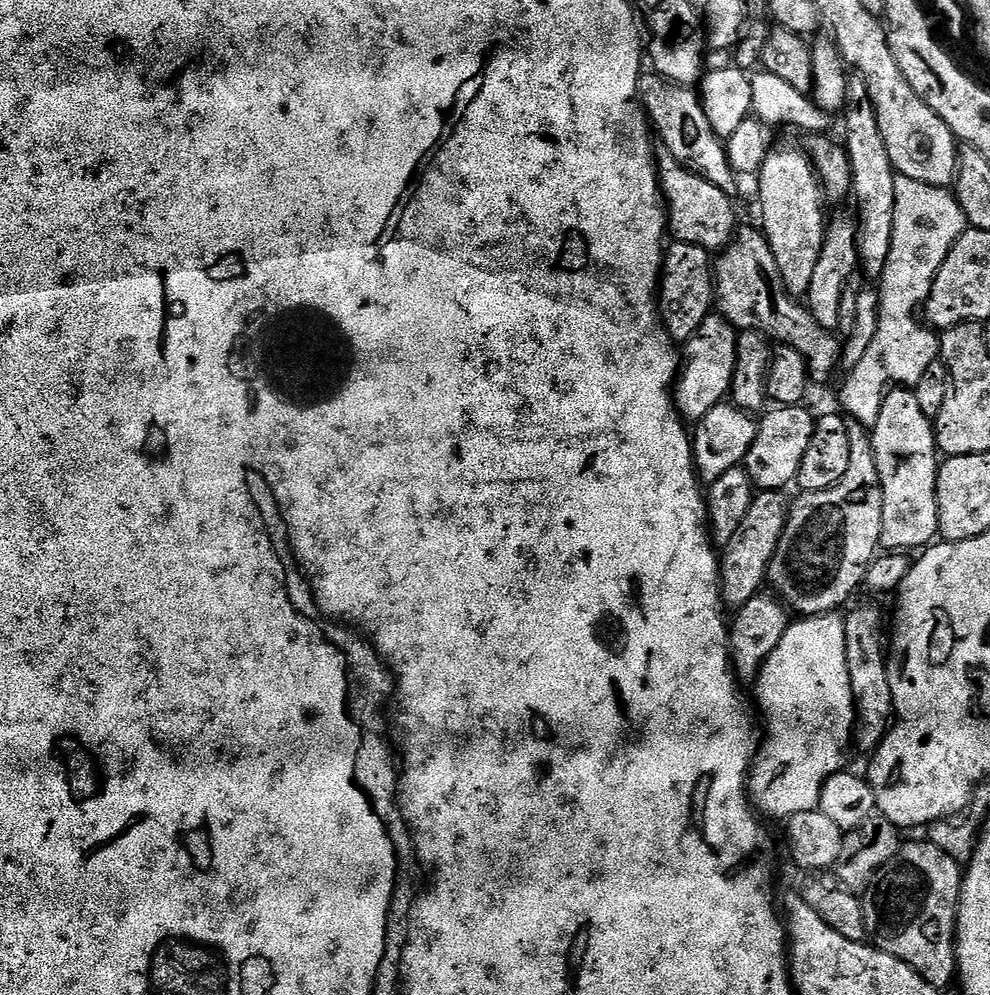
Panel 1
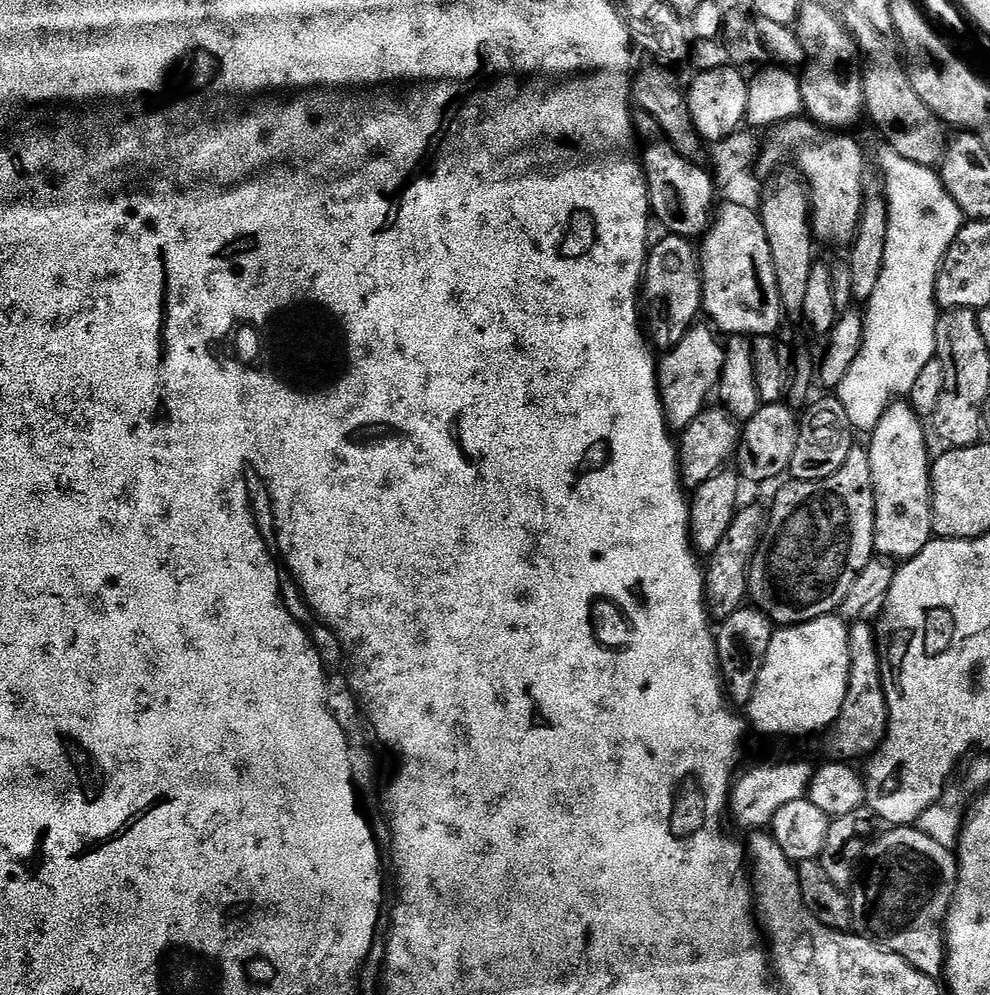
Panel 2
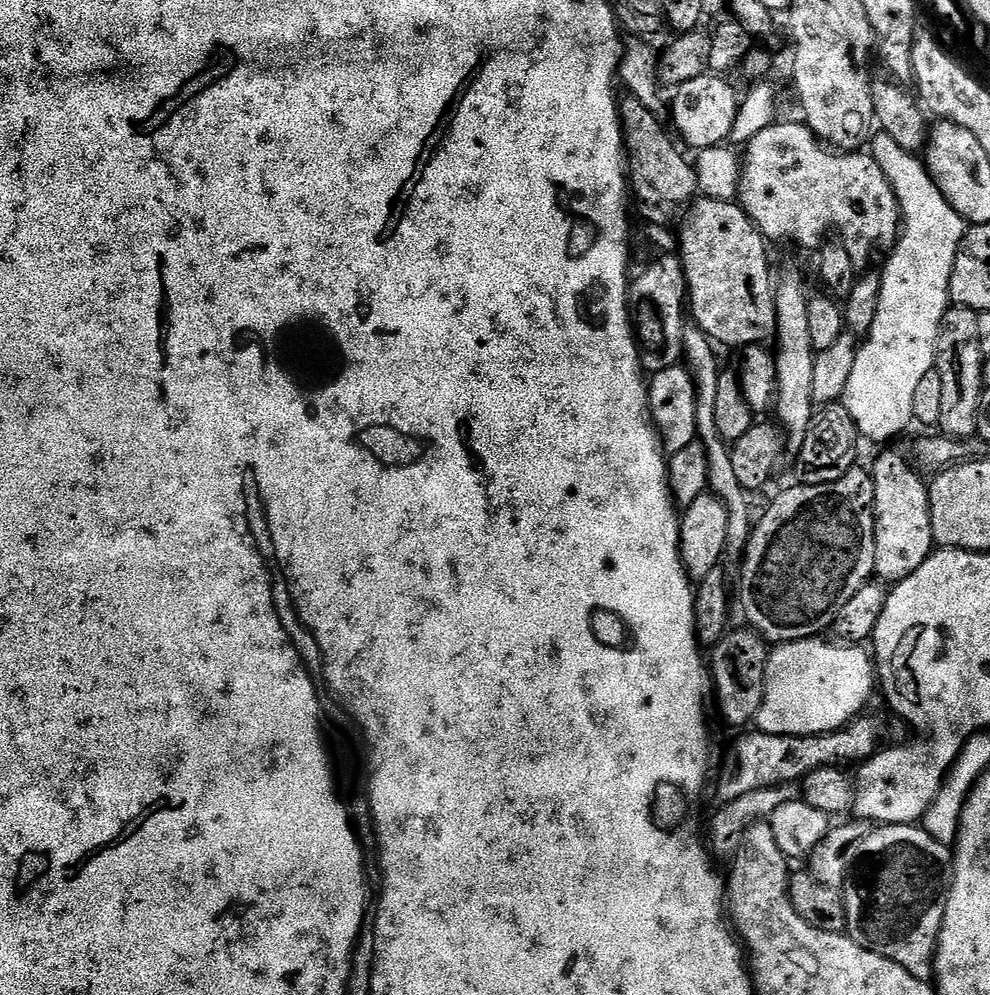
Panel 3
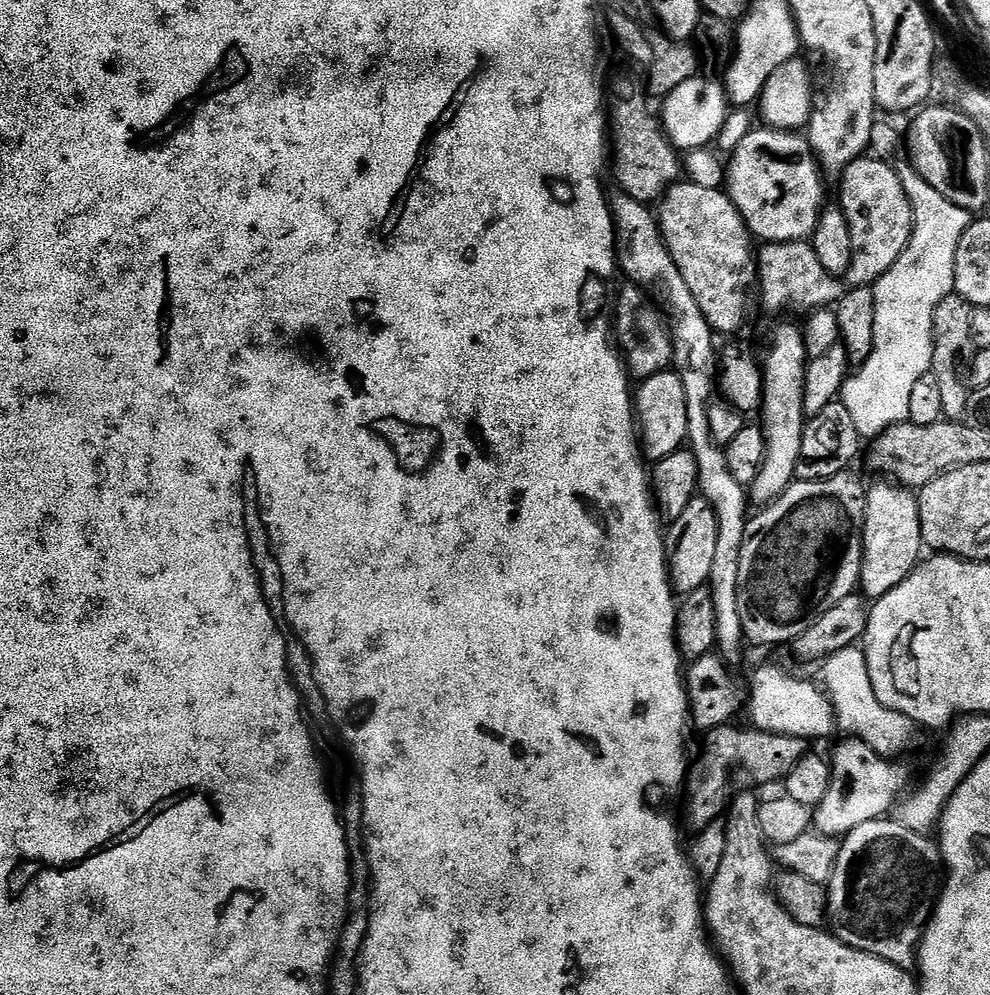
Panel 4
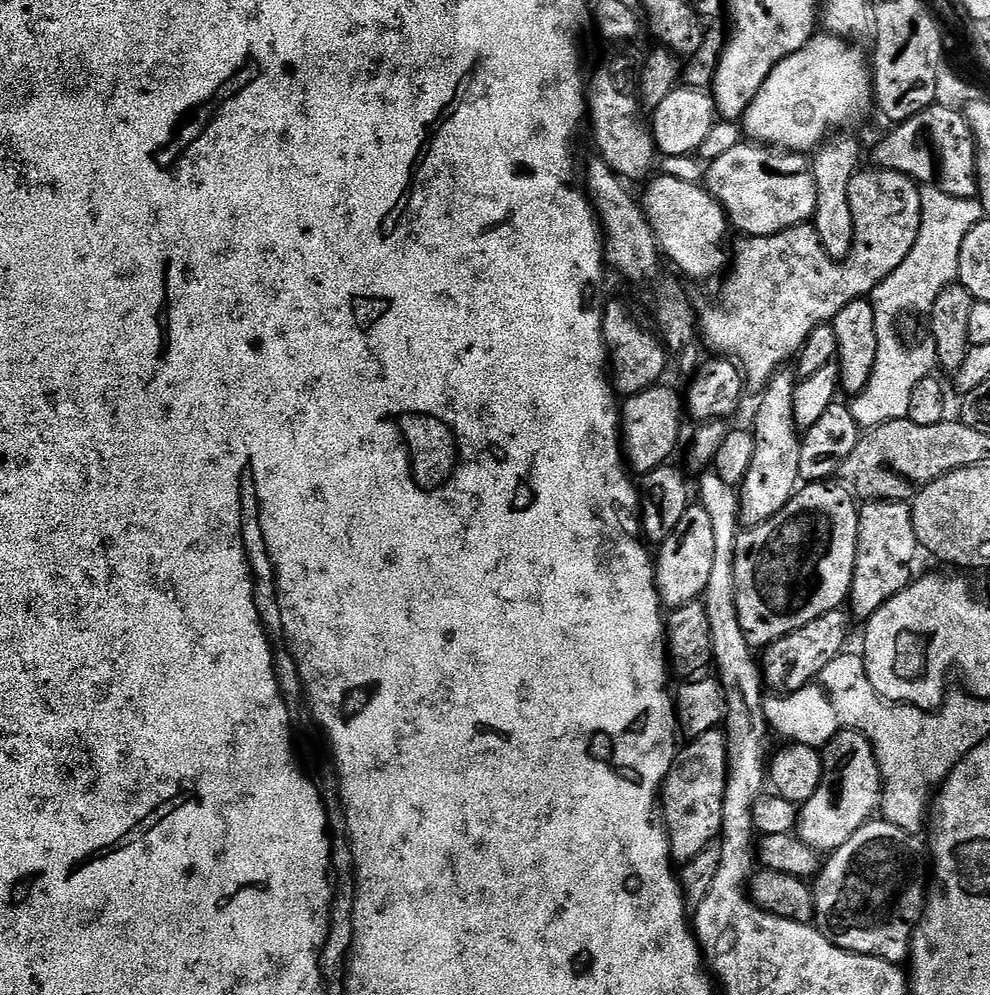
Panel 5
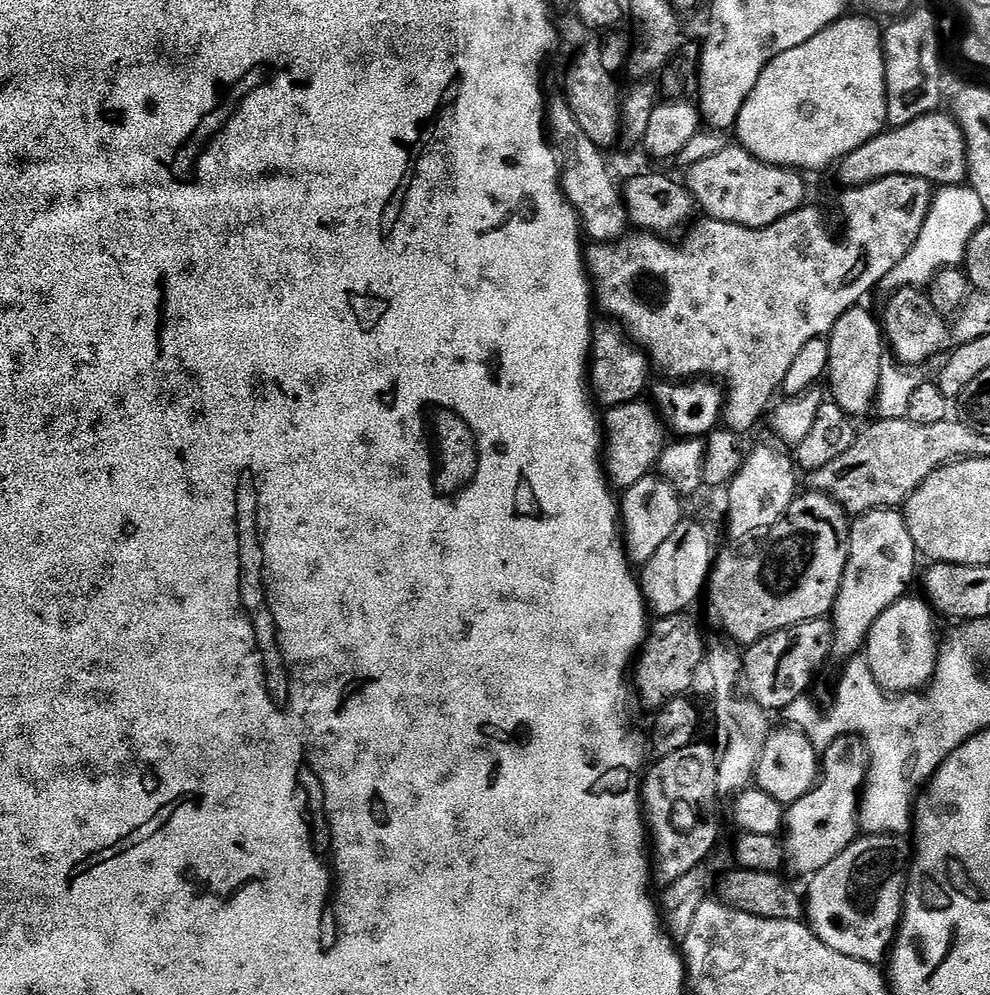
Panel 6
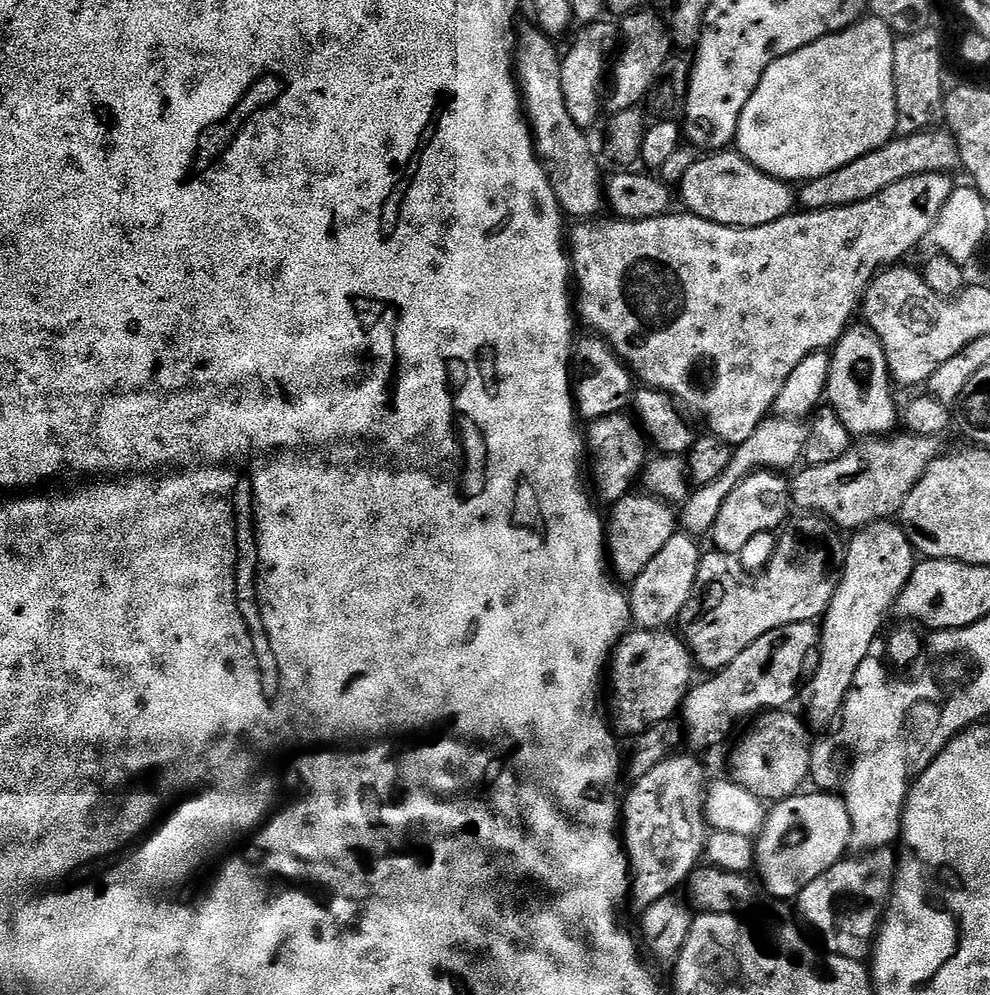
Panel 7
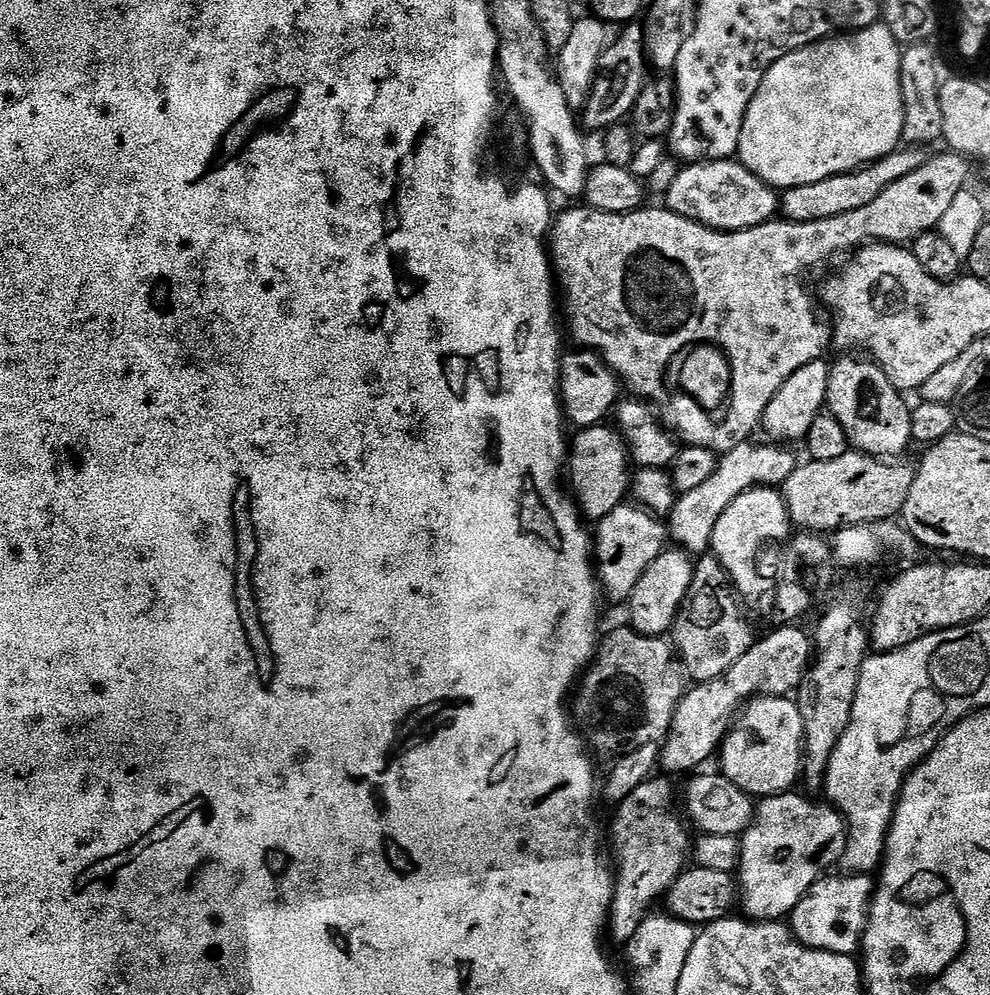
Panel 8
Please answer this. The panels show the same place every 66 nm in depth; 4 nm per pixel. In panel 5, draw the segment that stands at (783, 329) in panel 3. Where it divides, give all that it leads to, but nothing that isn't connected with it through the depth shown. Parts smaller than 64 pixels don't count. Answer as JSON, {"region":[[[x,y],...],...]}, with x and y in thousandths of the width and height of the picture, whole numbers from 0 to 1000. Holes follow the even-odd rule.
{"region":[[[789,372],[782,375],[772,393],[766,398],[768,407],[765,408],[764,419],[758,427],[758,433],[764,439],[762,464],[758,464],[758,472],[745,491],[747,525],[752,529],[769,527],[782,521],[782,517],[786,517],[786,513],[790,513],[794,505],[798,505],[798,501],[806,493],[806,487],[809,485],[806,456],[810,434],[804,429],[802,420],[806,382],[799,373],[797,374]]]}

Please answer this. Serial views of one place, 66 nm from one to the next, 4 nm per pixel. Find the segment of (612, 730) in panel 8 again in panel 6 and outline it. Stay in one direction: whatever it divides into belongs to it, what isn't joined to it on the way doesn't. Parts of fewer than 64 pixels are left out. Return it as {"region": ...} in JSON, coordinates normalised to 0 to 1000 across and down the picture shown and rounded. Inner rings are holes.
{"region":[[[698,614],[668,619],[656,630],[640,667],[640,691],[644,704],[658,714],[665,714],[673,706],[698,696],[703,678],[709,675],[713,663],[713,646],[707,627]]]}

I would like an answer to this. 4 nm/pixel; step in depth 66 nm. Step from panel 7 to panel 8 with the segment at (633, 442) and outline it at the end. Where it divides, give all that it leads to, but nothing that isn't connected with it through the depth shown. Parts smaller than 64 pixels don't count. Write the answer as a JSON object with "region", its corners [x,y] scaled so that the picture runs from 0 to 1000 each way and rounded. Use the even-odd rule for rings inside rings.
{"region":[[[613,425],[585,431],[581,437],[579,442],[577,439],[572,454],[572,486],[586,512],[587,520],[591,524],[605,525],[613,521],[628,505],[627,499],[617,498],[614,490],[622,494],[626,486],[634,488],[639,485],[634,447],[630,445],[625,433]]]}

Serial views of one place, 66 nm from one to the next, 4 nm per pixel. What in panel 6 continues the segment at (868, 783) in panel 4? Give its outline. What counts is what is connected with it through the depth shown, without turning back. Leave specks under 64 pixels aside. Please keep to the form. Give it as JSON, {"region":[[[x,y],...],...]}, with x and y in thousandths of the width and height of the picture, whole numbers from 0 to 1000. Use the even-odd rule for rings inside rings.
{"region":[[[848,740],[831,753],[830,783],[806,806],[795,809],[792,818],[790,851],[795,875],[819,881],[830,870],[838,870],[851,854],[860,850],[867,840],[869,798],[876,782],[877,753],[868,740]]]}

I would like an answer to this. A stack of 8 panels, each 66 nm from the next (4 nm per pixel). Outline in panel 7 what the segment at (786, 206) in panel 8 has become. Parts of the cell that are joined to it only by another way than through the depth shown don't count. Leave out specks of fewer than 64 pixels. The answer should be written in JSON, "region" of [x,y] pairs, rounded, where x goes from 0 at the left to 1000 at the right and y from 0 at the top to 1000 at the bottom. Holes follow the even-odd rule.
{"region":[[[957,131],[905,137],[895,147],[879,155],[871,155],[871,159],[863,159],[863,163],[846,171],[838,171],[838,175],[830,175],[826,179],[815,182],[809,188],[812,190],[807,190],[806,205],[813,213],[859,207],[867,203],[875,203],[875,199],[883,199],[883,195],[891,195],[895,187],[903,187],[903,183],[911,183],[911,179],[923,179],[923,175],[944,173],[958,175],[963,172],[961,169],[970,168],[970,152],[966,140]]]}

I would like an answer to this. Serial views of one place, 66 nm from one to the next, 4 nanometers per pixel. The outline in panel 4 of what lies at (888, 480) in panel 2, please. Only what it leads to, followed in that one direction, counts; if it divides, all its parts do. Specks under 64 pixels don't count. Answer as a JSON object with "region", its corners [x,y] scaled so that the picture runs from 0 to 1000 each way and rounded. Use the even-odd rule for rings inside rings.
{"region":[[[889,484],[882,490],[876,491],[875,497],[877,508],[873,514],[873,564],[869,574],[868,590],[872,598],[878,604],[890,603],[903,589],[907,589],[925,572],[925,568],[930,566],[931,558],[929,554],[934,554],[935,548],[931,541],[931,525],[929,524],[929,504],[924,493],[911,490],[904,484]]]}

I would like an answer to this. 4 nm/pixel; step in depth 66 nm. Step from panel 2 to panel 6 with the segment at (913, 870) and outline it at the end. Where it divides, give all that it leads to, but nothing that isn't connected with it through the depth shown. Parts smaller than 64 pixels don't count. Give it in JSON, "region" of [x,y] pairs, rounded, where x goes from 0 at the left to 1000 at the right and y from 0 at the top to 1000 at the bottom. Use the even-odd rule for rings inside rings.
{"region":[[[899,838],[870,839],[862,844],[860,850],[855,854],[851,854],[851,858],[846,858],[846,862],[842,862],[842,866],[838,866],[838,870],[830,870],[830,874],[820,877],[815,885],[815,888],[817,888],[816,901],[814,896],[814,928],[825,943],[834,947],[834,951],[838,951],[838,955],[846,955],[846,959],[855,959],[855,963],[867,963],[867,967],[875,967],[886,971],[894,968],[895,962],[900,958],[901,950],[905,947],[905,939],[909,935],[909,926],[913,923],[915,897],[919,891],[919,865],[923,856],[918,845],[917,848],[915,845],[916,843],[913,840],[900,840]]]}

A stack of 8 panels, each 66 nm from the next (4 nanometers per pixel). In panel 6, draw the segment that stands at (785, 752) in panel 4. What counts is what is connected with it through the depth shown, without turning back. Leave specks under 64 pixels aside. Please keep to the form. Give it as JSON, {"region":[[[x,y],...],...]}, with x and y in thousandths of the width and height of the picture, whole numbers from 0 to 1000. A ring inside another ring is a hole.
{"region":[[[704,746],[693,750],[693,754],[681,754],[673,762],[663,764],[654,773],[648,784],[648,819],[653,825],[653,836],[657,841],[657,867],[659,883],[668,893],[676,892],[685,882],[697,878],[697,874],[708,871],[711,863],[723,852],[727,844],[727,820],[723,817],[725,805],[725,770],[723,754],[718,747]]]}

